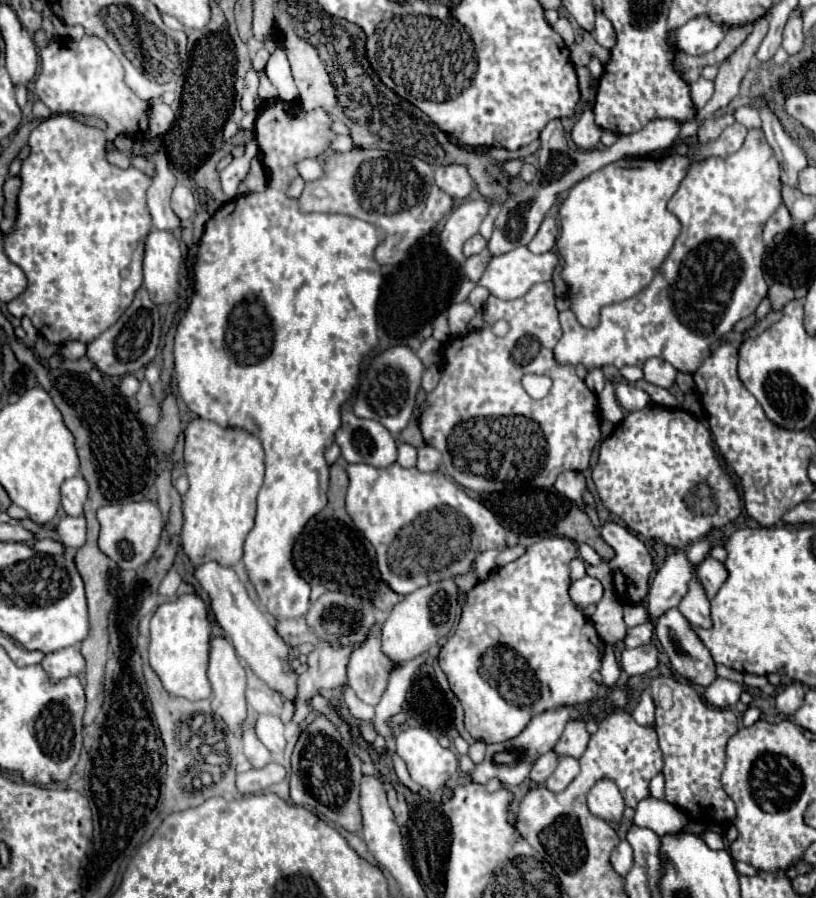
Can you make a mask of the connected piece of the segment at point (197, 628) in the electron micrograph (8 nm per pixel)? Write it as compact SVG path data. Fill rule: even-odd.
M179 595L175 601L167 601L157 607L151 617L151 643L149 643L149 663L159 675L163 687L175 695L189 701L209 699L211 685L207 679L207 659L211 649L211 621L207 603L195 595Z

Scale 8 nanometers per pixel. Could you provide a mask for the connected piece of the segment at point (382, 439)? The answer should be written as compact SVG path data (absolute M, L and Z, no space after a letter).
M343 409L335 441L347 463L389 467L397 461L397 443L385 435L389 435L389 431L381 423L361 419L351 409Z

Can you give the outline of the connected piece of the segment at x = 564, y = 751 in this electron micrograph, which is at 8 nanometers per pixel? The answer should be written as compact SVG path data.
M571 721L559 743L553 747L553 751L559 755L559 757L575 757L579 759L583 755L583 751L587 749L587 743L589 743L589 733L585 731L585 723L583 721Z

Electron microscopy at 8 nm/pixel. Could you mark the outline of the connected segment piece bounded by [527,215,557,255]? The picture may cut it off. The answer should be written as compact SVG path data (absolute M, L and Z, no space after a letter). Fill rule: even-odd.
M547 215L543 219L537 235L533 237L533 241L527 247L529 247L529 251L533 251L533 253L539 255L539 253L551 251L555 247L555 241L557 241L557 223L555 223L553 217Z

